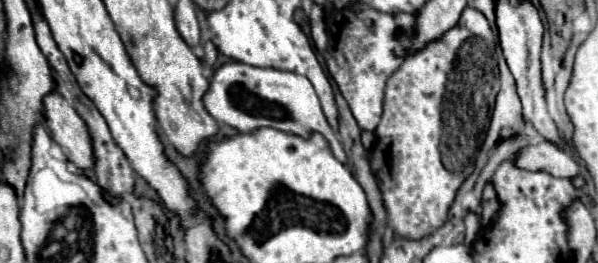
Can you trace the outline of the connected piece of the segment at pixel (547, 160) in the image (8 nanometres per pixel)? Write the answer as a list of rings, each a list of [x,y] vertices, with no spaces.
[[[544,141],[540,145],[524,147],[516,153],[516,165],[528,171],[546,171],[554,177],[576,177],[580,173],[580,165],[576,163],[574,155],[558,145],[550,145]]]

